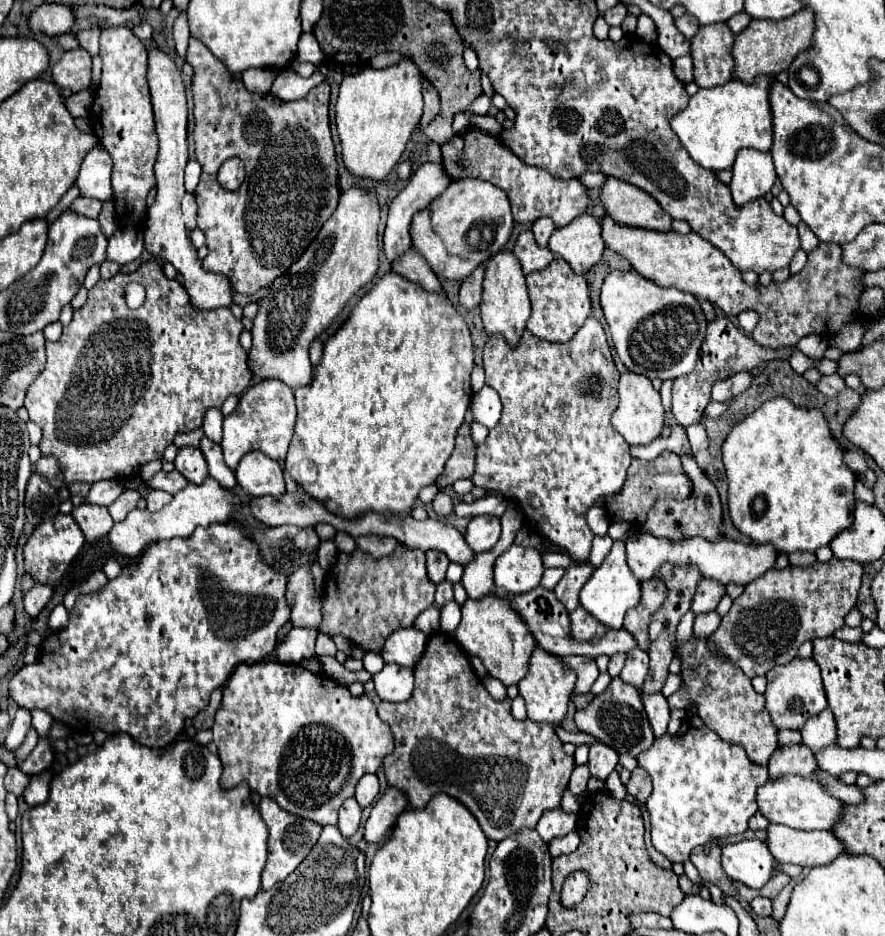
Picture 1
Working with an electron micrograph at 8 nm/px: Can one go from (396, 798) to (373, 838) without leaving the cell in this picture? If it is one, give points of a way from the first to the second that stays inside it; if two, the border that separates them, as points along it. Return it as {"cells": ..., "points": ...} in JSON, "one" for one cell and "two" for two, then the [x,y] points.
{"cells":"one","points":[[379,811]]}

